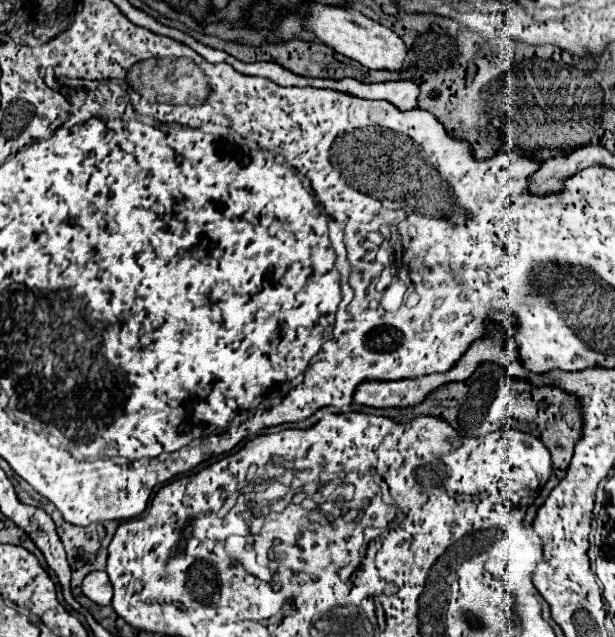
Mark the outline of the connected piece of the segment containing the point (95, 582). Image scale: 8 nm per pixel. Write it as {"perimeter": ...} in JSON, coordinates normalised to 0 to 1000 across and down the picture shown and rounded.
{"perimeter":[[[148,898],[148,901],[141,901],[138,911],[135,911],[135,932],[148,945],[154,945],[161,951],[180,948],[184,926],[180,926],[180,917],[177,917],[174,898]]]}

